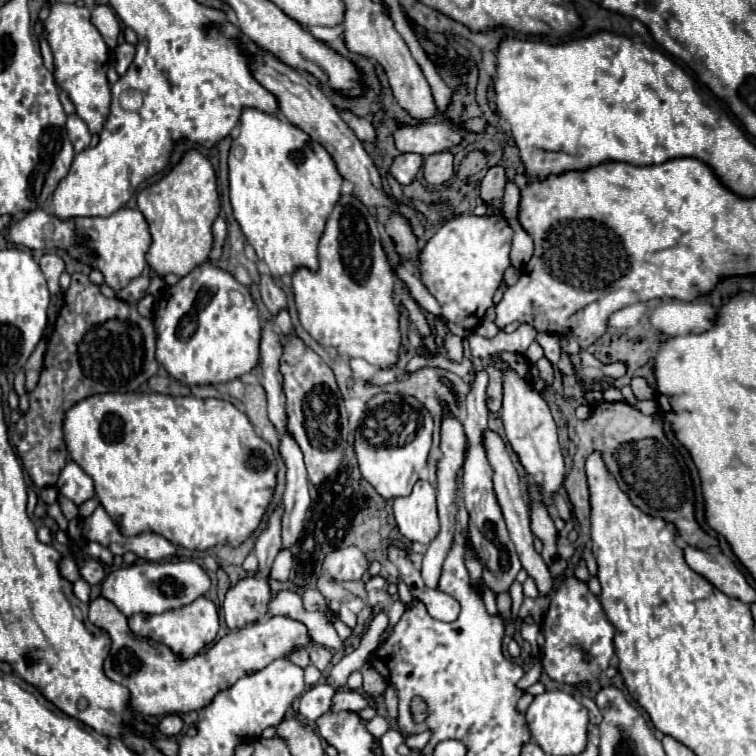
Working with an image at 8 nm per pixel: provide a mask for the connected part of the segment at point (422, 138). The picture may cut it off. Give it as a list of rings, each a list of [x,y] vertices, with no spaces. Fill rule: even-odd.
[[[415,123],[397,127],[393,139],[399,153],[419,153],[425,157],[457,145],[461,135],[443,123]]]

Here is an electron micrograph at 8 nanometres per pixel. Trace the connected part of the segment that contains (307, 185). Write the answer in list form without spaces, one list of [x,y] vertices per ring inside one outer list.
[[[243,109],[239,119],[239,135],[229,149],[229,195],[233,215],[247,239],[255,249],[257,259],[265,261],[273,277],[293,273],[297,267],[317,269],[317,243],[325,229],[325,221],[341,195],[343,177],[339,175],[333,157],[315,143],[303,129],[291,125],[281,115],[269,115],[259,109]]]

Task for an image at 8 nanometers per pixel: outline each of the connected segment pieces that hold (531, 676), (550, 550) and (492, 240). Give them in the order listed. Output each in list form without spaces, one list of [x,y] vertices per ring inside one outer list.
[[[533,659],[533,663],[535,663],[533,669],[531,669],[531,671],[529,671],[529,673],[527,673],[519,683],[517,683],[517,687],[523,689],[523,691],[525,691],[527,687],[531,687],[533,683],[537,683],[539,677],[541,677],[541,663],[539,663],[539,659]]]
[[[529,487],[529,493],[531,493],[531,529],[543,541],[541,555],[547,561],[547,565],[551,565],[555,561],[555,557],[557,557],[557,549],[555,549],[557,529],[555,529],[551,517],[549,517],[547,507],[539,499],[539,489]]]
[[[461,215],[457,219],[447,221],[425,245],[419,255],[419,279],[431,291],[431,295],[441,305],[441,315],[455,325],[461,325],[465,331],[473,331],[481,321],[485,311],[493,305],[493,295],[501,285],[503,273],[509,267],[509,249],[511,249],[513,231],[507,225],[505,217],[497,219],[495,215],[489,217],[475,217],[475,215]]]

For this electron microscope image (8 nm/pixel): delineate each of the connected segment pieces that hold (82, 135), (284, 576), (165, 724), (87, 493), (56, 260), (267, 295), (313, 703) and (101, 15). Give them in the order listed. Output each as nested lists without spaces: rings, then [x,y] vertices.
[[[75,113],[67,117],[67,133],[69,133],[69,139],[75,147],[75,153],[81,153],[85,147],[89,147],[91,133],[89,133],[85,121],[79,119]]]
[[[281,549],[273,561],[273,567],[271,567],[271,579],[277,579],[277,581],[287,581],[289,579],[289,571],[291,571],[291,565],[293,565],[293,555],[289,549]]]
[[[167,715],[161,723],[159,723],[159,733],[161,735],[167,735],[167,737],[173,737],[181,731],[183,727],[183,721],[179,715]]]
[[[67,461],[55,487],[57,487],[59,495],[67,497],[75,505],[83,505],[85,501],[93,499],[93,495],[95,495],[93,493],[93,479],[75,461]]]
[[[47,253],[47,255],[41,257],[39,265],[41,265],[41,271],[43,271],[45,279],[47,279],[51,295],[57,295],[59,293],[59,275],[65,271],[63,259],[59,255],[55,255],[55,253]]]
[[[263,273],[261,275],[261,297],[263,297],[263,303],[265,307],[269,309],[269,313],[275,317],[279,311],[287,309],[287,297],[285,297],[285,291],[279,287],[277,279],[273,279],[271,275]]]
[[[323,683],[323,685],[315,685],[311,689],[307,689],[301,697],[301,703],[299,703],[299,713],[309,719],[309,721],[317,721],[323,713],[329,711],[331,707],[331,699],[333,699],[333,689]]]
[[[99,5],[93,9],[93,25],[99,29],[99,33],[103,35],[105,43],[113,49],[119,43],[119,35],[121,35],[121,25],[119,19],[115,17],[115,13],[111,11],[111,7],[107,5]]]

